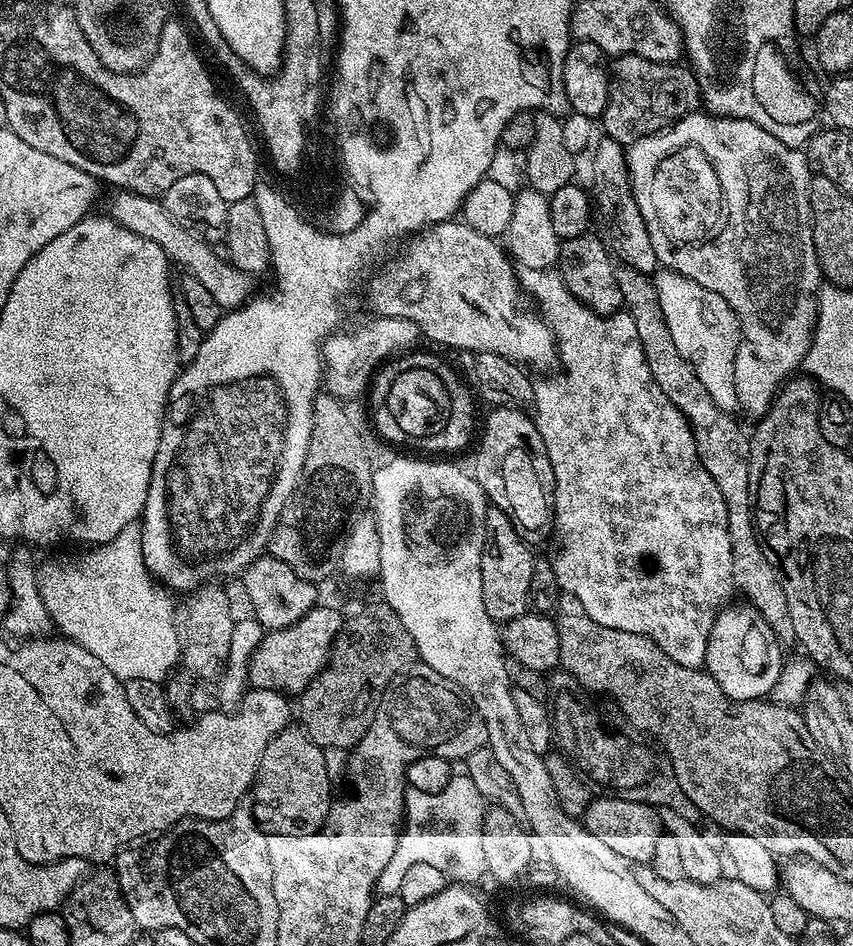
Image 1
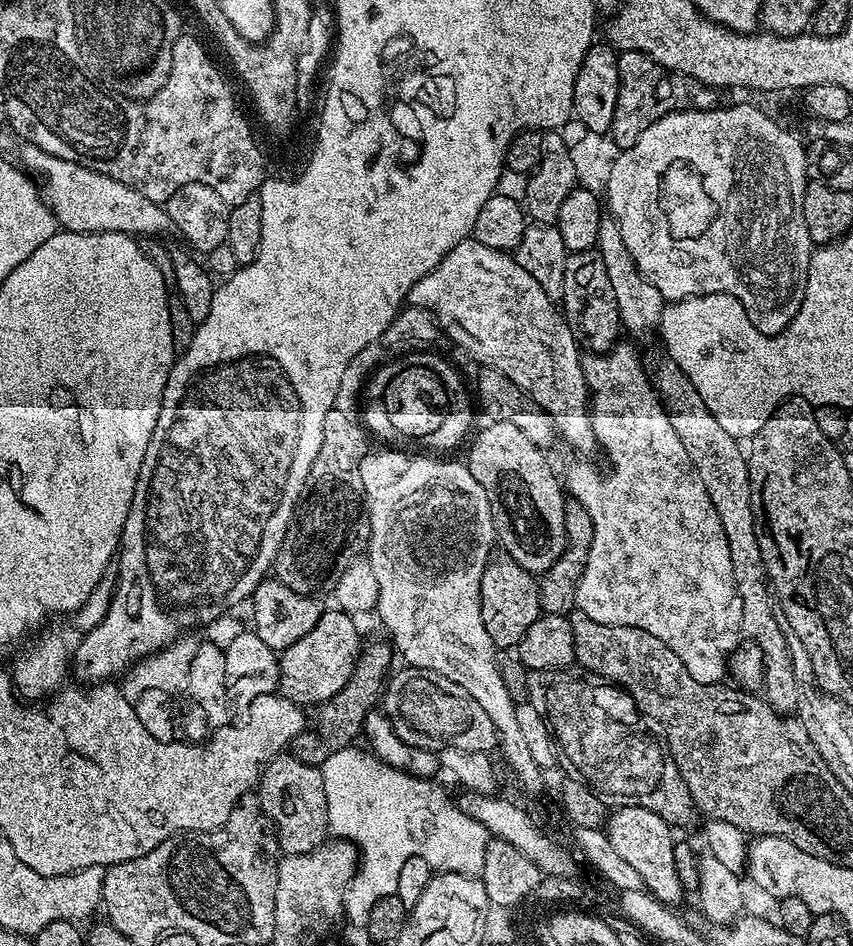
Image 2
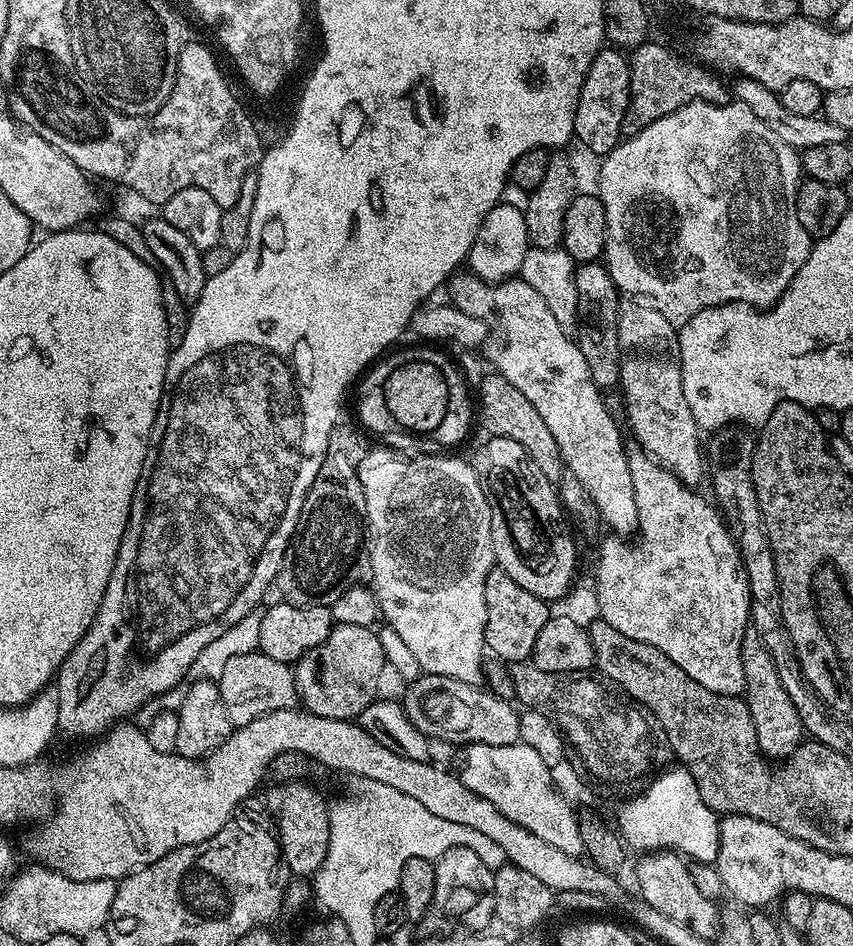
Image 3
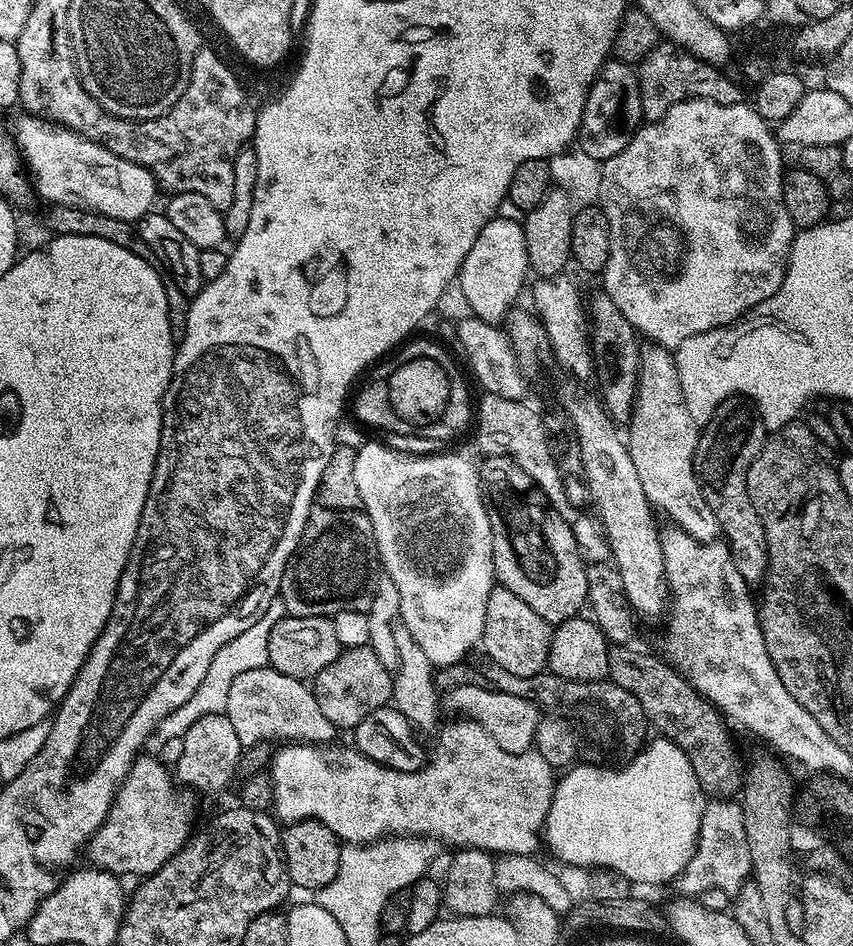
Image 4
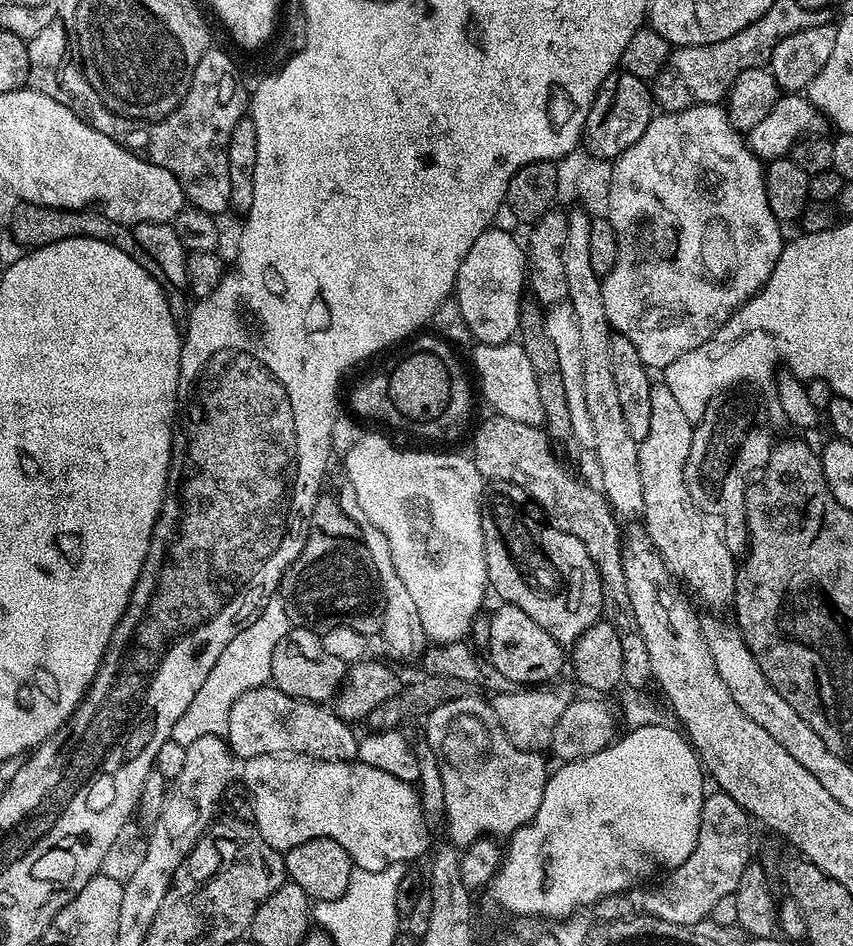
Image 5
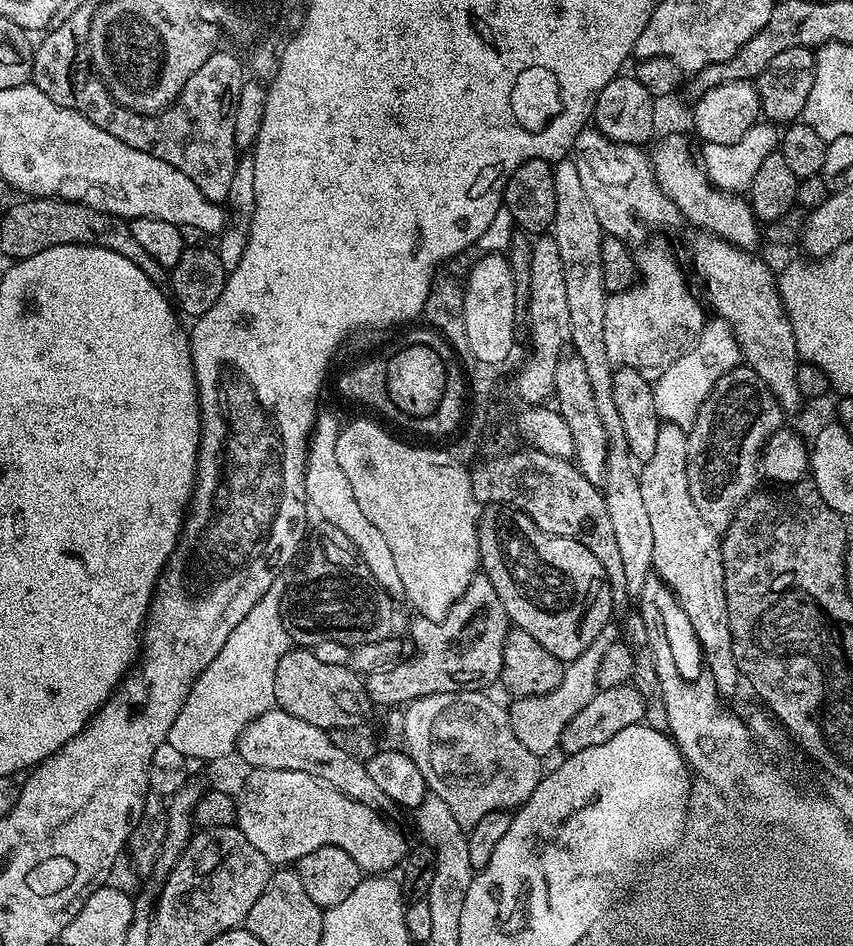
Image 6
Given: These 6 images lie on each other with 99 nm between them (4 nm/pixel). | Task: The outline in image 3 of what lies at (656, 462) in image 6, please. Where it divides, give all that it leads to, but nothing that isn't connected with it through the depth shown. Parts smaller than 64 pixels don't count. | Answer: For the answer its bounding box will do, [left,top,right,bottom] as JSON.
[618,298,706,486]

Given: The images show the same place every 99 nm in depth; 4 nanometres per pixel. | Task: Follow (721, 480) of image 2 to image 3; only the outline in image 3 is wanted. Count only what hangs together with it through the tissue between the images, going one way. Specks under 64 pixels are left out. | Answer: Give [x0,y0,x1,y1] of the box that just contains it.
[742,630,805,762]

